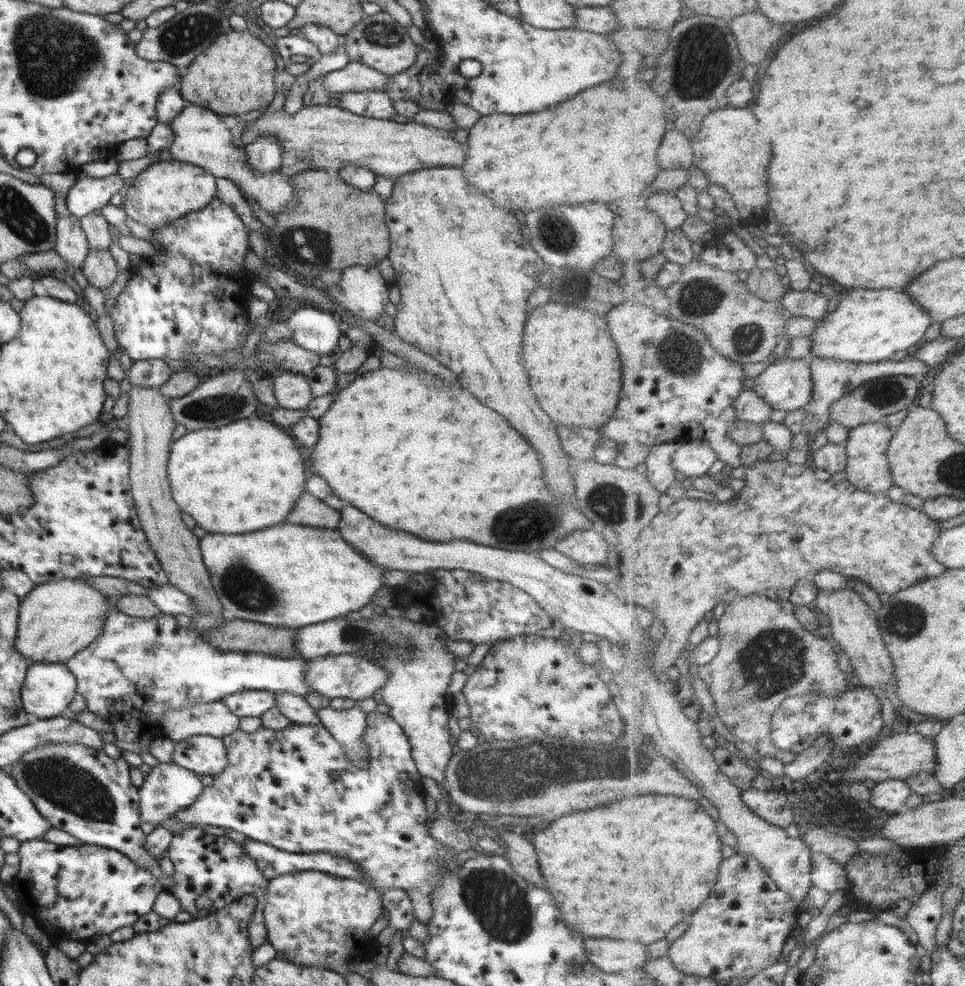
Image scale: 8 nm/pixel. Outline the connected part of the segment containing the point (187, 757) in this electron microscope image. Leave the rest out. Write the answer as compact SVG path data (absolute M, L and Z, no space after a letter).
M207 735L188 736L174 742L170 762L197 775L213 776L226 765L225 747L220 738Z

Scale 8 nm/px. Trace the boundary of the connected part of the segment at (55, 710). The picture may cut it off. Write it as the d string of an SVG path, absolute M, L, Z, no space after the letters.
M35 662L26 667L20 703L30 719L65 715L76 694L76 679L64 664Z

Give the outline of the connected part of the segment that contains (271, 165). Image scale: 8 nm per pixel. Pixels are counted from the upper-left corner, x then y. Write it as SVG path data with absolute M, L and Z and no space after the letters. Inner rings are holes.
M261 135L243 148L245 164L260 174L275 172L285 162L277 137Z

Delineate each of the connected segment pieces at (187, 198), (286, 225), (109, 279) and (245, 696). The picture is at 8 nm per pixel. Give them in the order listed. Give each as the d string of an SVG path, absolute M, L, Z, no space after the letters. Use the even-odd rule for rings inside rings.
M159 161L147 165L136 177L122 199L125 215L151 230L159 229L188 213L207 206L215 197L215 177L205 169L187 162Z
M328 169L304 170L291 175L288 178L288 183L293 189L292 195L295 198L295 204L291 206L291 210L283 210L283 212L275 214L274 226L264 231L267 242L271 244L272 260L276 264L279 266L285 264L285 270L292 275L301 274L301 276L315 280L321 272L327 272L327 270L341 271L356 264L375 266L387 256L389 237L388 228L384 221L385 200L379 199L379 196L371 188L370 190L359 190L349 186L336 173ZM297 232L301 232L301 236L321 238L321 244L313 242L313 240L311 240L311 244L303 244L303 246L293 244L291 238L297 236Z
M89 250L81 266L87 284L99 288L102 293L113 284L117 270L108 250Z
M242 691L219 701L239 718L260 718L265 710L274 706L273 693L266 691Z

